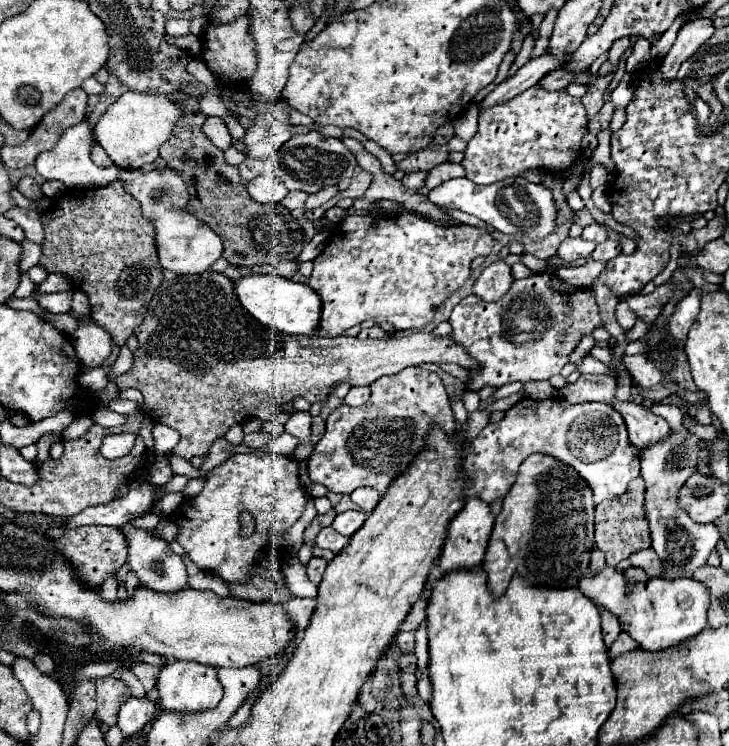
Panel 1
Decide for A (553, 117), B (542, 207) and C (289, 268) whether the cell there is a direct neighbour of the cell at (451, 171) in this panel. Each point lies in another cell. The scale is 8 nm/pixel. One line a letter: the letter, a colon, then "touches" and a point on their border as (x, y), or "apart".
A: touches (464, 169)
B: touches (443, 183)
C: apart

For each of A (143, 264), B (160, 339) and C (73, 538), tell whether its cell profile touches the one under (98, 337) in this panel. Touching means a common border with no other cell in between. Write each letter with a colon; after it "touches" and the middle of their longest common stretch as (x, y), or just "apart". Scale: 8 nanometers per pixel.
A: touches (104, 328)
B: apart
C: apart

